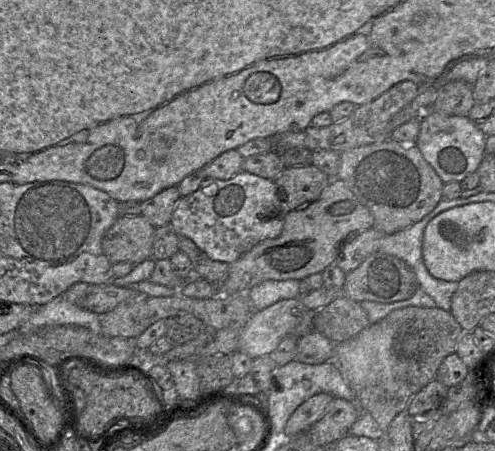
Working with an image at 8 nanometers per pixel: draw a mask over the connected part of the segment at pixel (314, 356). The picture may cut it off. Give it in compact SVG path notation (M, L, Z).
M311 331L299 338L295 360L310 365L322 364L331 359L334 347L328 338Z

